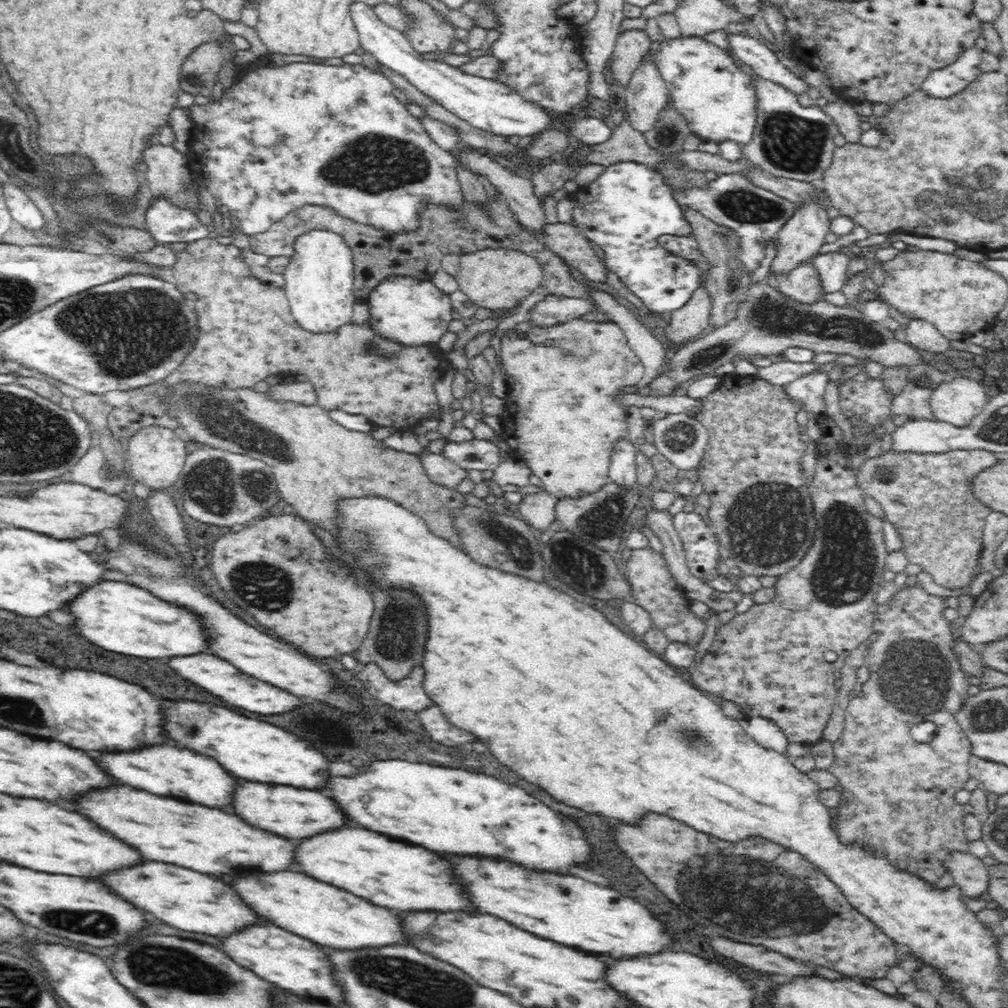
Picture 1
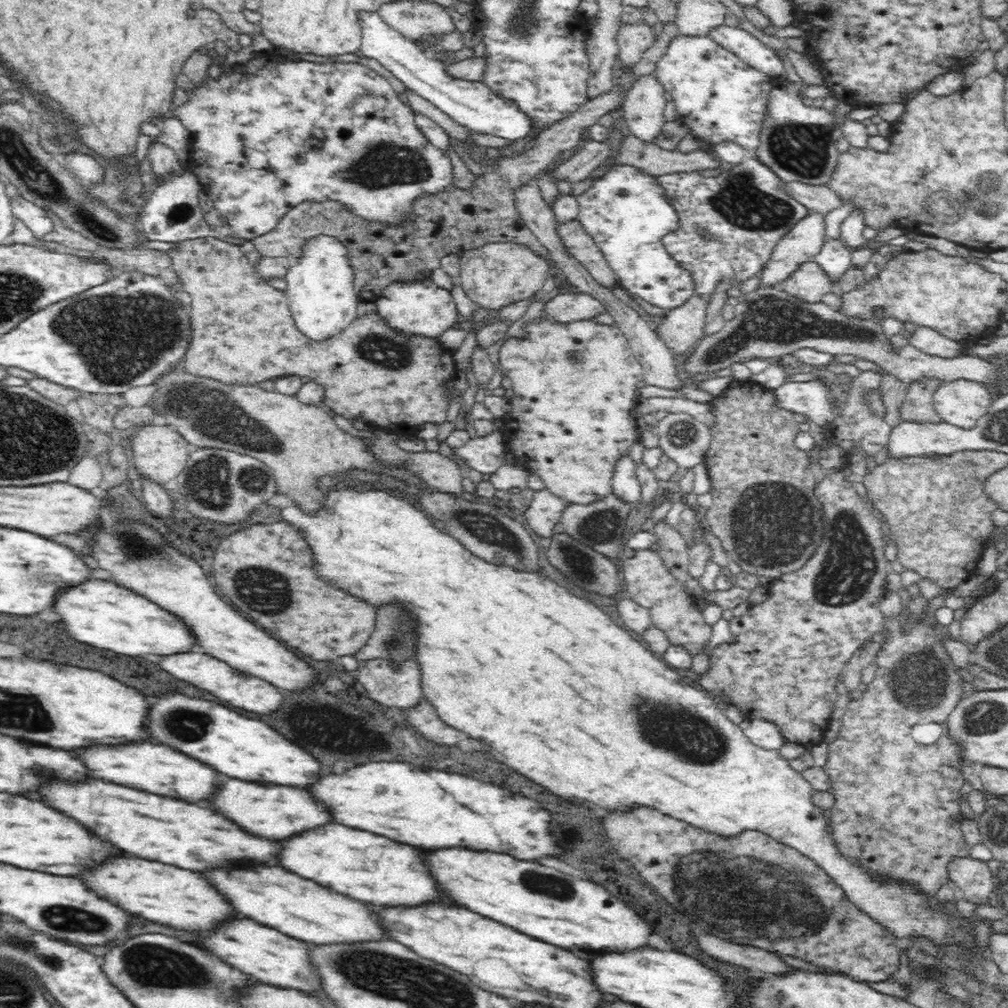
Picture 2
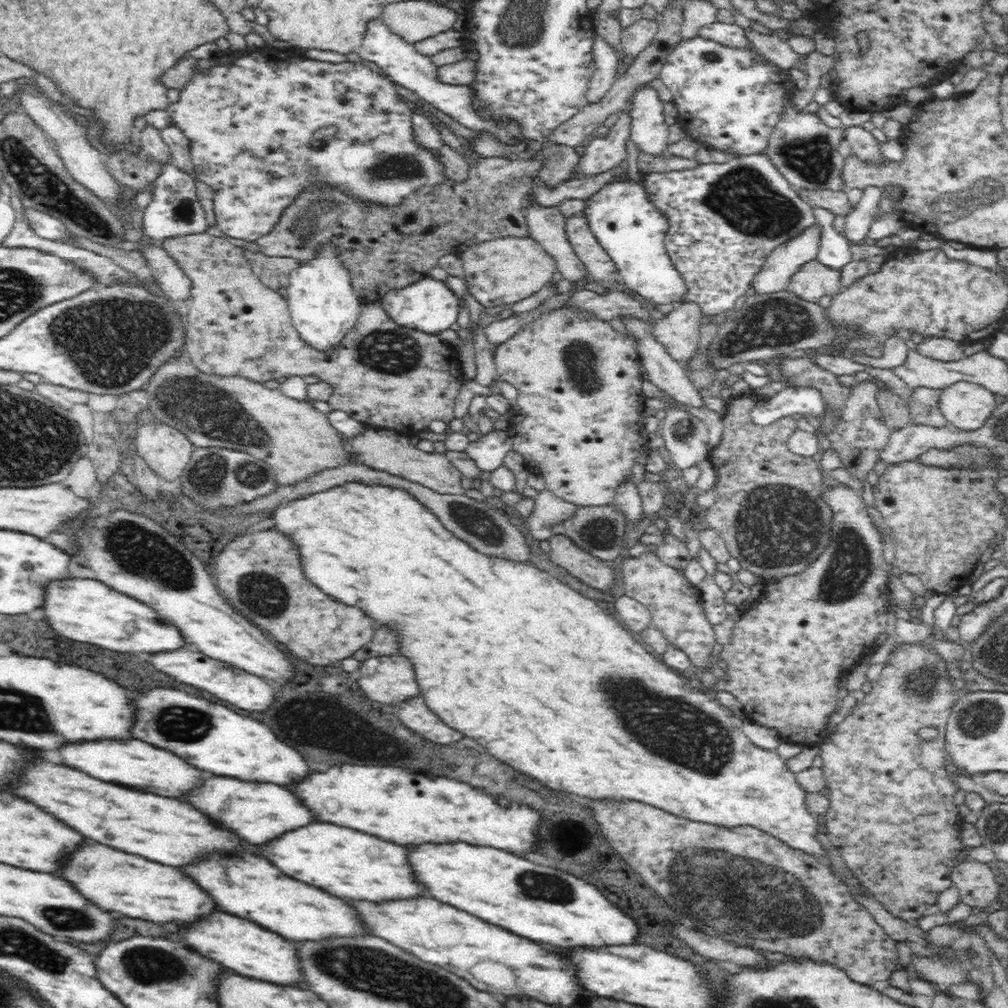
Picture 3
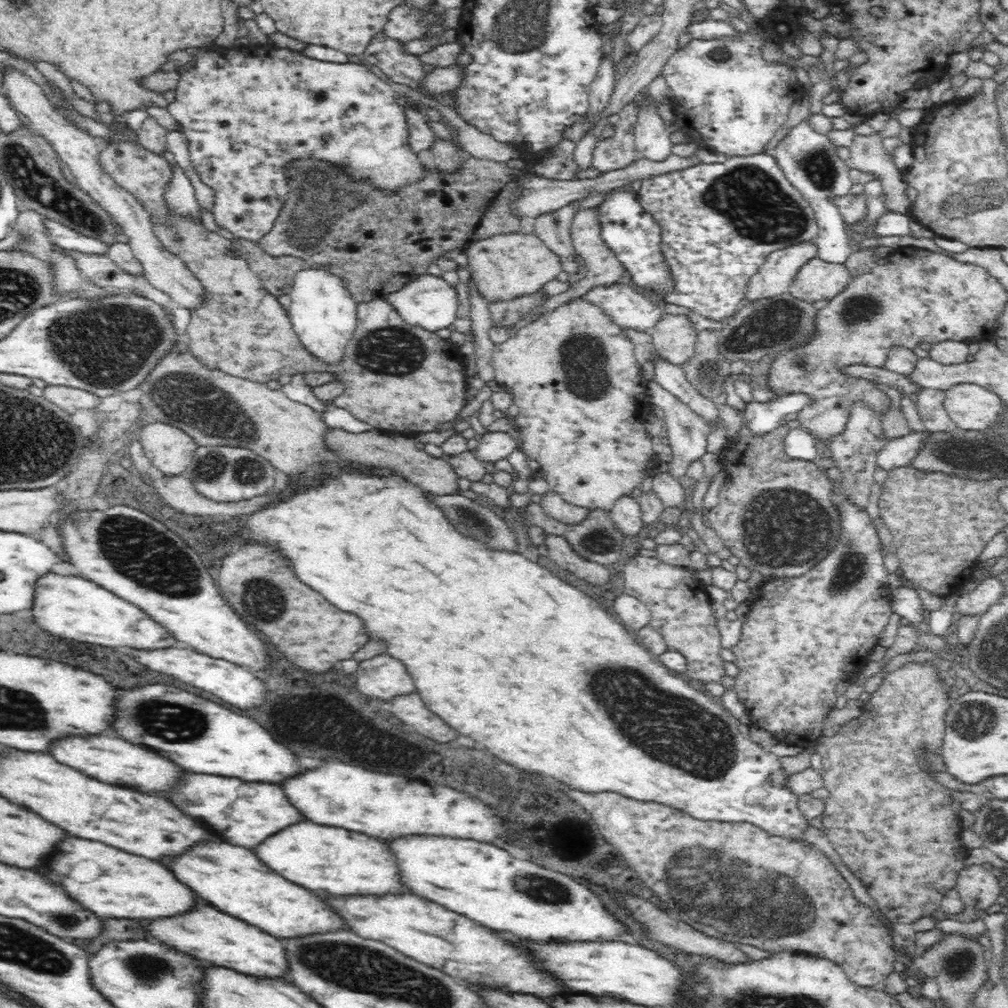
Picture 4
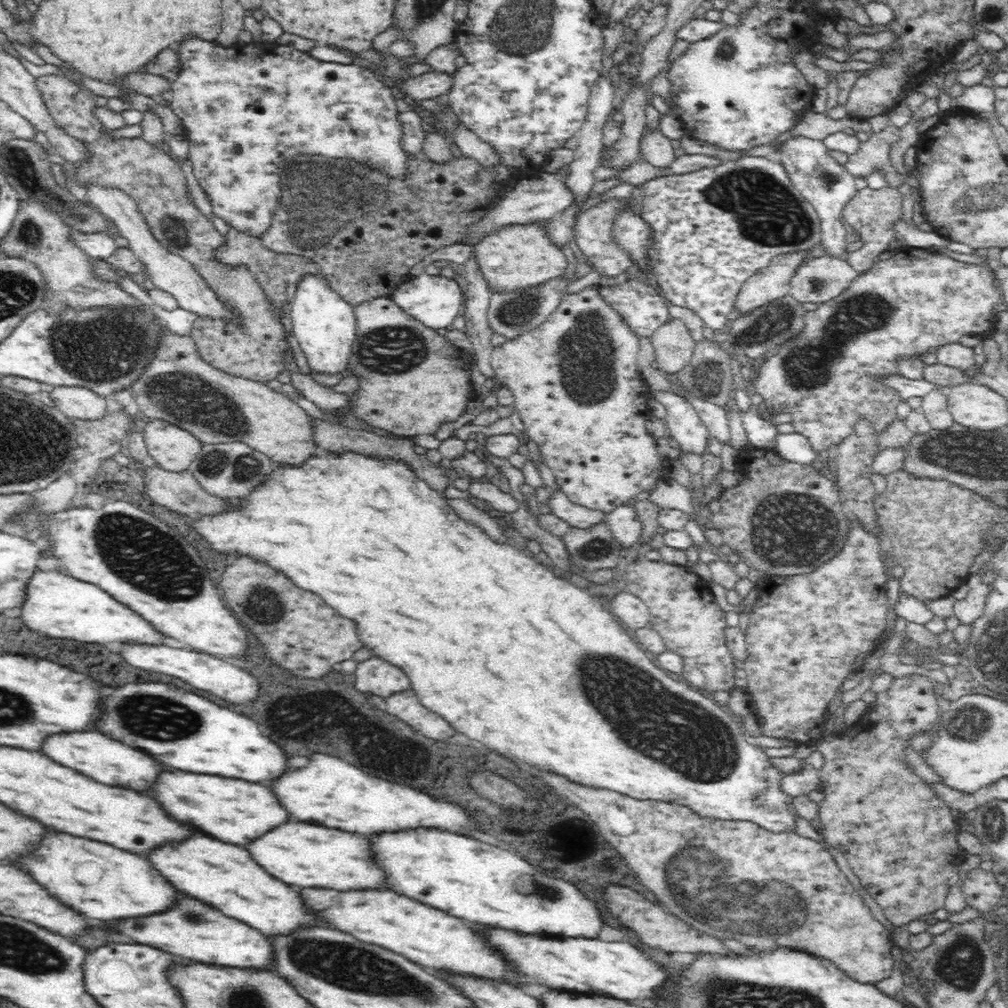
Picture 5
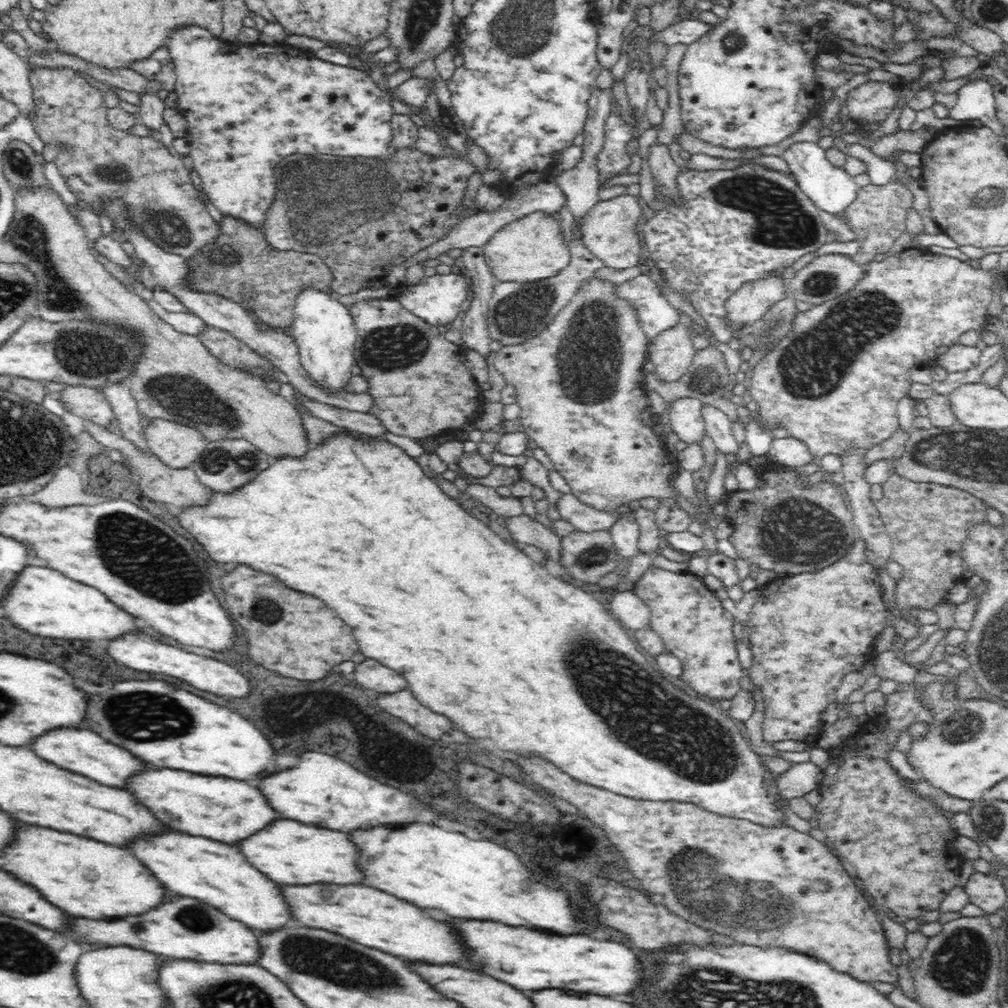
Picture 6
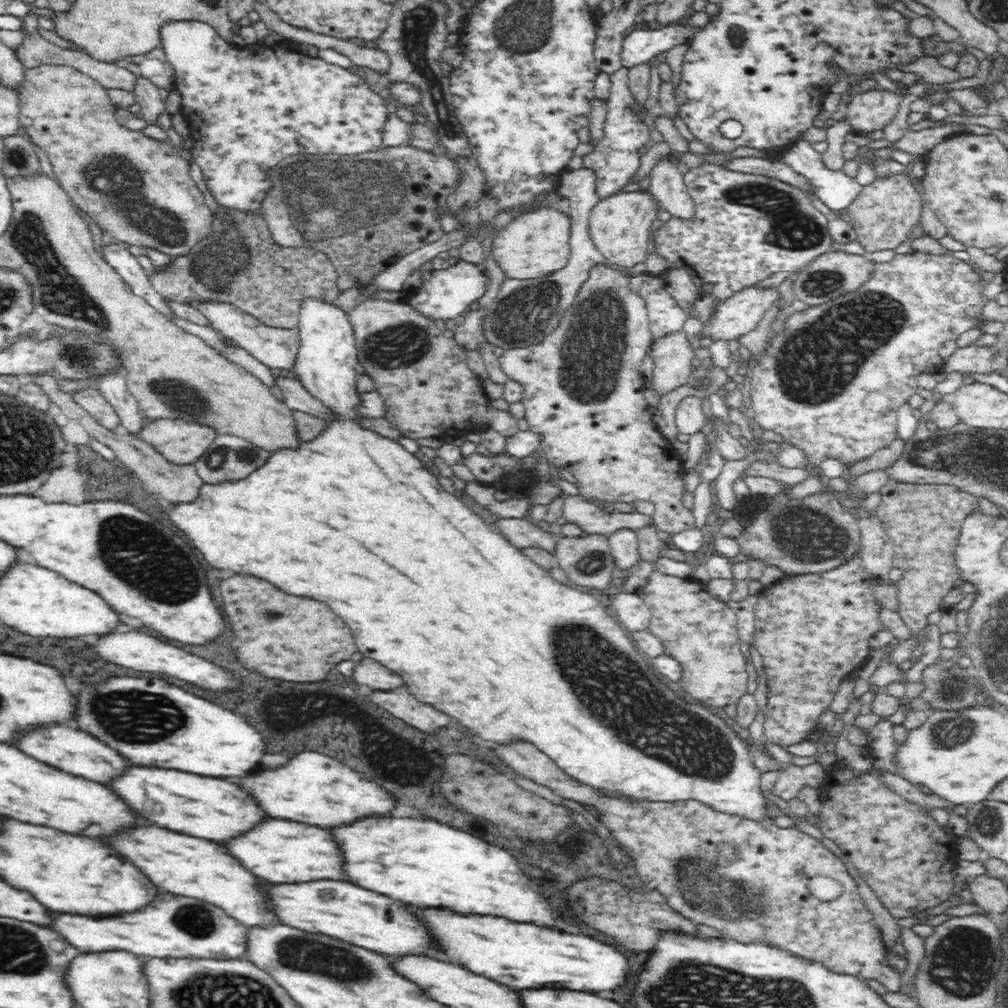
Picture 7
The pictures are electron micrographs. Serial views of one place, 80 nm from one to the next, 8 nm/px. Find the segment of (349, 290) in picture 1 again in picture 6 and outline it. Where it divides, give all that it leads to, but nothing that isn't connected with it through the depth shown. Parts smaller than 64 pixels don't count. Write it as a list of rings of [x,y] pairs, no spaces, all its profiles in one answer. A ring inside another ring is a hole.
[[[304,288],[296,300],[294,324],[291,334],[299,348],[299,364],[315,386],[323,388],[327,394],[342,394],[352,378],[352,368],[356,365],[354,352],[357,331],[349,309],[330,294],[313,288]]]

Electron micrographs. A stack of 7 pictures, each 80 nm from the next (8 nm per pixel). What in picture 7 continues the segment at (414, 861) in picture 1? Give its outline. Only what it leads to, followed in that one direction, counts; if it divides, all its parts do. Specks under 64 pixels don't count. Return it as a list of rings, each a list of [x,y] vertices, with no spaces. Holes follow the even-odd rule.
[[[262,820],[252,830],[220,842],[220,846],[252,876],[266,882],[294,884],[322,878],[342,880],[340,856],[334,848],[334,842],[322,828],[310,824],[306,826],[290,820]]]

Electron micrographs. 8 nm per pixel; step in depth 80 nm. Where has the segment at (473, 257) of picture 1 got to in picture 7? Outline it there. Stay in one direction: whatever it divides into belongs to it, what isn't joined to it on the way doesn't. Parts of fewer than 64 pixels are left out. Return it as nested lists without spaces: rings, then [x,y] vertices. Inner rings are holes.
[[[550,206],[515,217],[508,225],[502,226],[492,240],[491,251],[494,260],[507,278],[529,279],[546,276],[568,264],[570,256],[570,228],[572,219]]]

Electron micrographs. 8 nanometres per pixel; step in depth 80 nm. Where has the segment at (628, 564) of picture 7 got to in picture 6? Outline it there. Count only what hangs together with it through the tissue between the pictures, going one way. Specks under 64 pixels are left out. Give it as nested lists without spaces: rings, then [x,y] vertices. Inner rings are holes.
[[[621,514],[622,519],[618,520],[609,531],[614,547],[614,552],[619,558],[632,560],[639,553],[640,530],[633,514]]]

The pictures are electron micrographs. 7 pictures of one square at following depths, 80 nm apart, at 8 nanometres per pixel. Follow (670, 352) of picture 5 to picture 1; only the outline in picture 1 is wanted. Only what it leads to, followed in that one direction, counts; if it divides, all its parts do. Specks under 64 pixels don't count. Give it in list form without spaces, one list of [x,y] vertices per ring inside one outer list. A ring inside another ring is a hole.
[[[706,287],[696,289],[690,300],[666,315],[668,324],[664,328],[665,337],[674,346],[684,346],[694,341],[709,325],[711,300]]]

